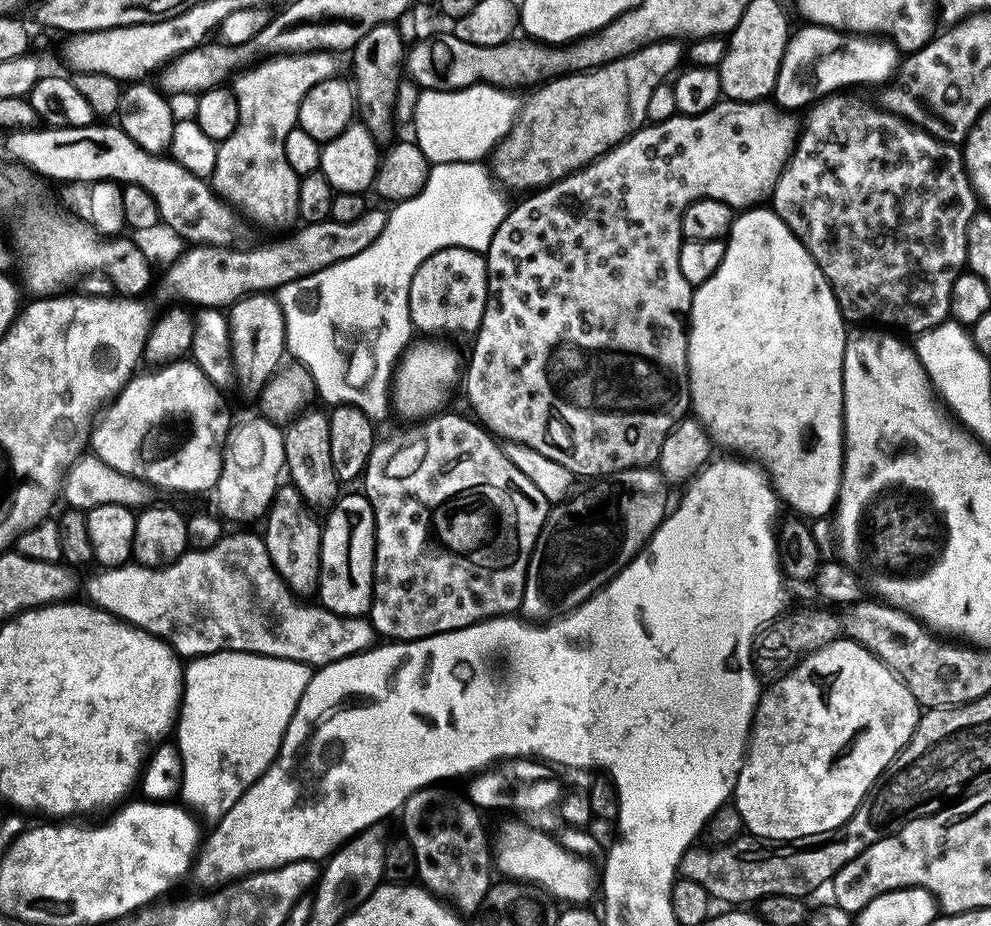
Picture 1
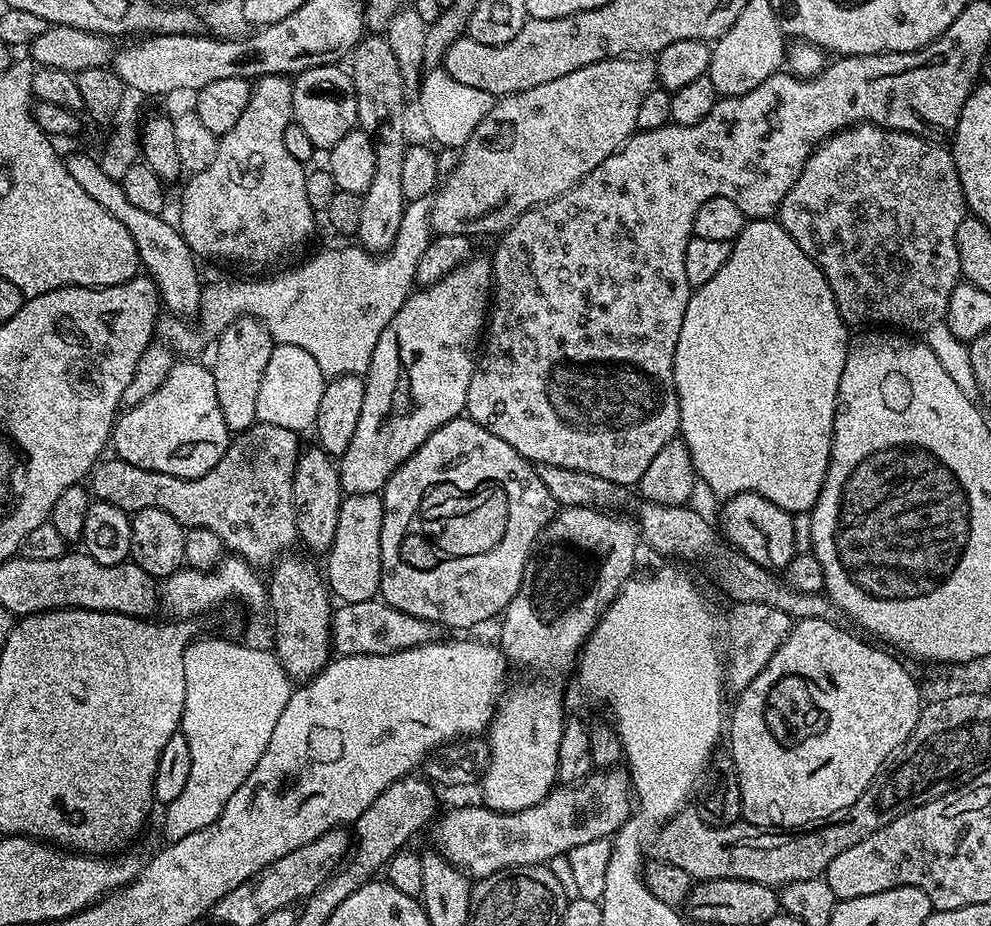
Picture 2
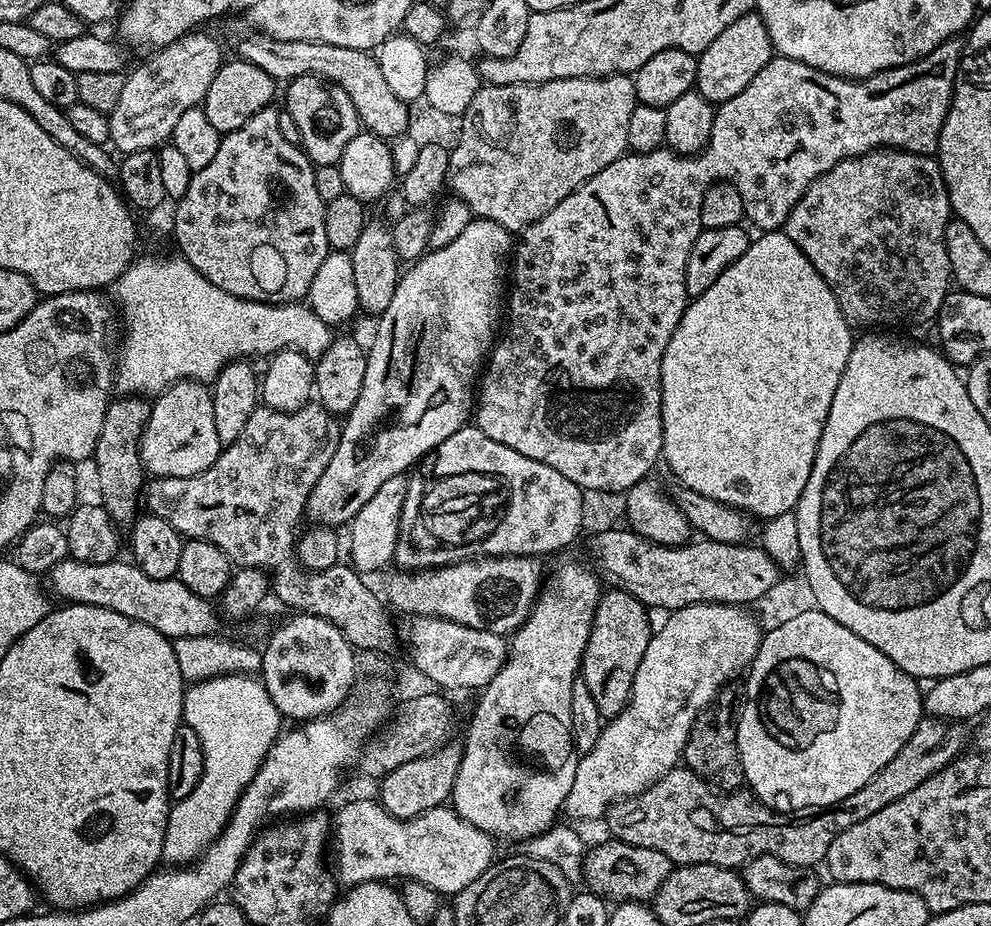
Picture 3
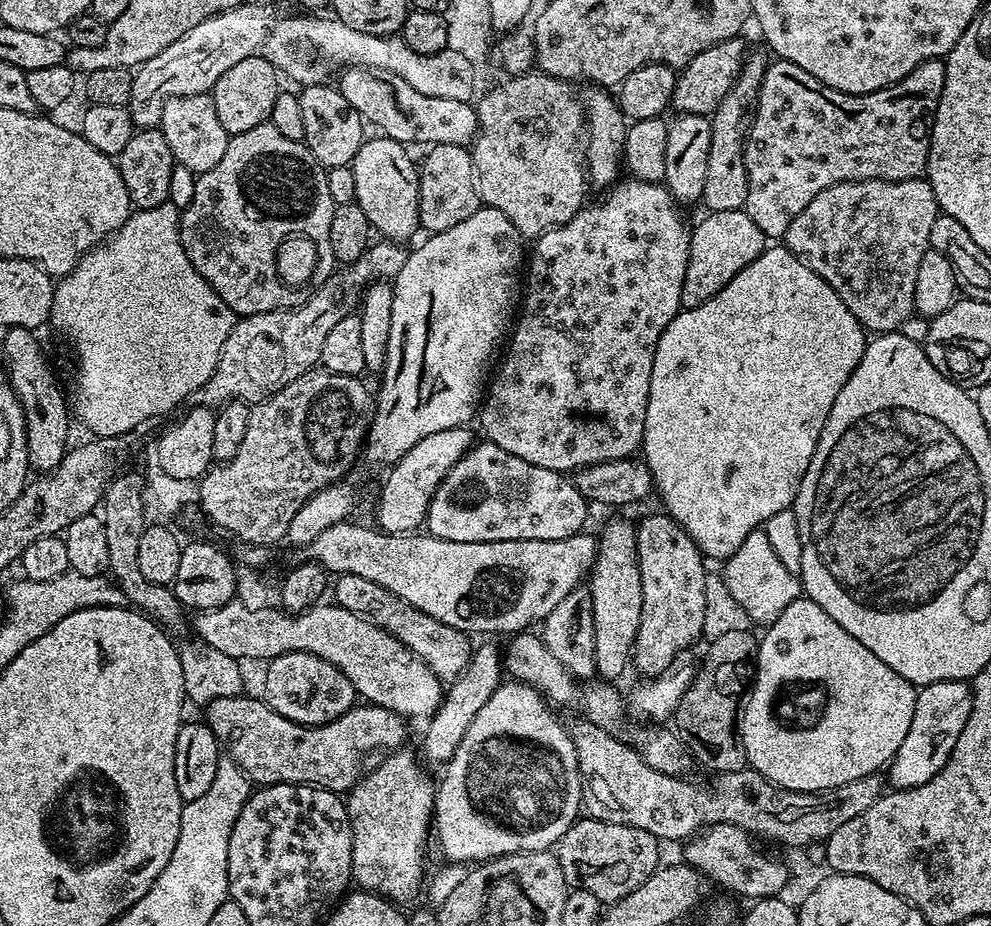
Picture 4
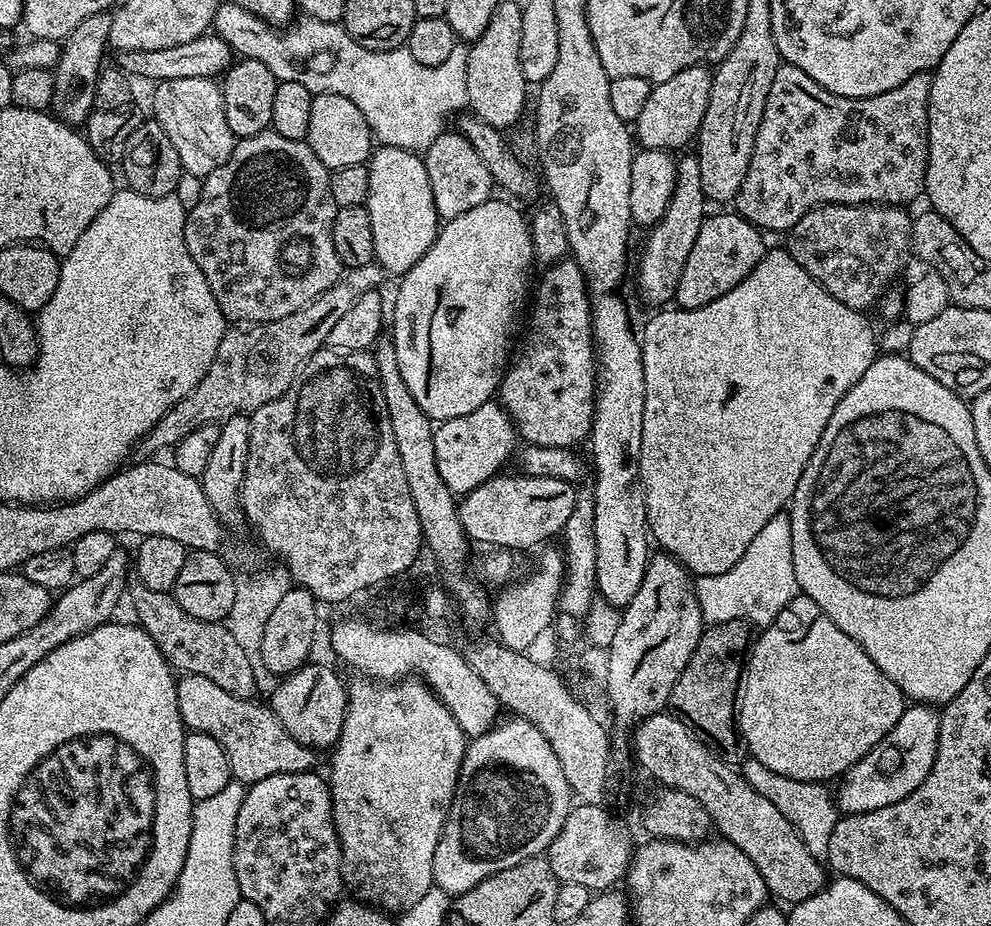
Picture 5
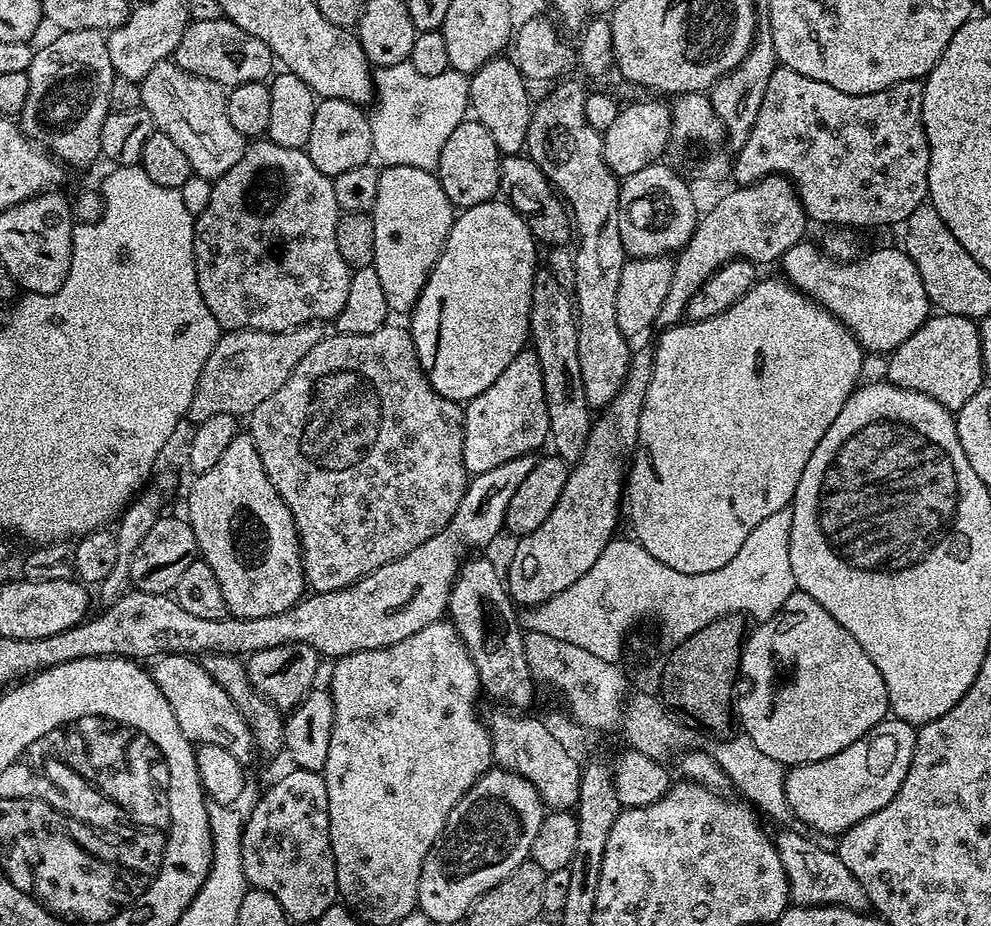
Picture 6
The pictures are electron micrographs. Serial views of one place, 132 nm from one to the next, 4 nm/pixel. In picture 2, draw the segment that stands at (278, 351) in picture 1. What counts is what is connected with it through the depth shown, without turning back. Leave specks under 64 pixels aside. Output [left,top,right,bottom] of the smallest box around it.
[210,316,274,433]

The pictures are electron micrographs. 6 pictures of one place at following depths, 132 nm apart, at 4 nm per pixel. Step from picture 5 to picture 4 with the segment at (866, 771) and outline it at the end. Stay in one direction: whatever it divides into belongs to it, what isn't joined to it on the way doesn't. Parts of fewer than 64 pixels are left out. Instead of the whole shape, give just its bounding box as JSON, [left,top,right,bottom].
[887,680,972,790]

